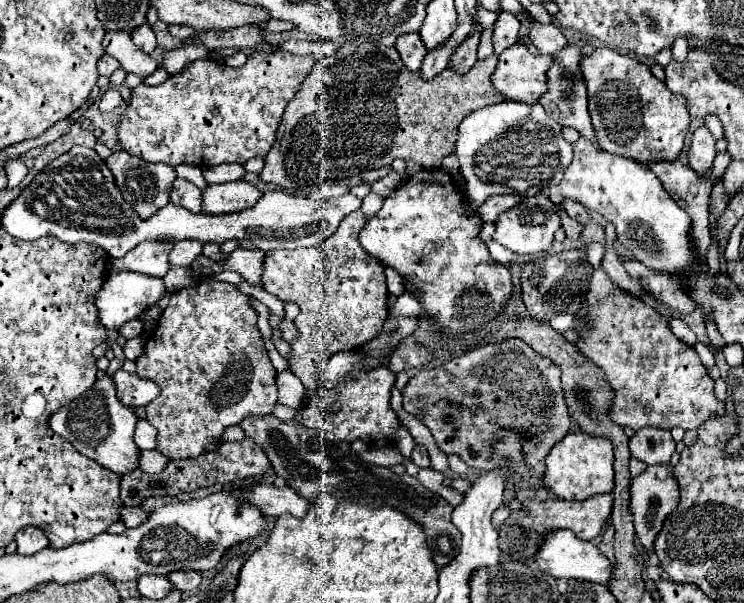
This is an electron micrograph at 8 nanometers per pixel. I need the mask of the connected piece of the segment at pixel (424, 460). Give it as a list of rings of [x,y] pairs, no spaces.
[[[416,444],[414,452],[412,452],[412,462],[414,462],[416,466],[420,466],[420,468],[428,468],[428,466],[430,466],[428,452],[426,452],[426,448],[424,448],[422,444]]]

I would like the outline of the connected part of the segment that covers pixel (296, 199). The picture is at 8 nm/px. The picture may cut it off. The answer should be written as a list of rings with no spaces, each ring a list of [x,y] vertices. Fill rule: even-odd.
[[[74,146],[54,162],[50,162],[24,192],[4,210],[2,226],[8,234],[22,240],[38,240],[44,236],[56,236],[68,244],[96,244],[110,256],[122,258],[130,248],[144,240],[156,242],[178,242],[178,240],[200,240],[222,244],[232,238],[248,238],[258,250],[268,252],[274,248],[308,248],[320,244],[336,232],[340,222],[362,204],[354,194],[346,194],[330,200],[314,200],[302,196],[290,196],[282,190],[268,190],[260,200],[236,214],[192,214],[190,210],[168,202],[152,218],[142,220],[136,210],[122,198],[112,172],[96,150],[86,146]]]

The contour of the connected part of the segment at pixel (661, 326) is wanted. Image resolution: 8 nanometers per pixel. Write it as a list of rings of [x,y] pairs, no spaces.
[[[596,268],[590,278],[590,288],[584,304],[588,308],[582,308],[578,314],[590,316],[592,330],[582,330],[582,340],[576,342],[576,346],[590,362],[604,370],[606,380],[616,394],[612,408],[612,420],[616,424],[630,426],[632,430],[640,430],[644,426],[656,426],[664,430],[680,426],[684,430],[696,430],[710,416],[724,414],[724,404],[714,396],[714,380],[708,376],[696,350],[678,340],[670,332],[668,322],[652,306],[646,306],[642,300],[632,298],[630,294],[614,286],[600,268]]]

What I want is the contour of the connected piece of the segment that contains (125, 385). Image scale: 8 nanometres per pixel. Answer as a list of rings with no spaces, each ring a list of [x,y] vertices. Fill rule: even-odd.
[[[118,370],[112,376],[114,384],[116,384],[116,392],[118,392],[118,400],[124,406],[130,408],[138,408],[138,406],[146,406],[150,400],[154,400],[160,392],[160,388],[156,384],[152,384],[150,380],[144,380],[136,374],[128,374],[126,370]]]

